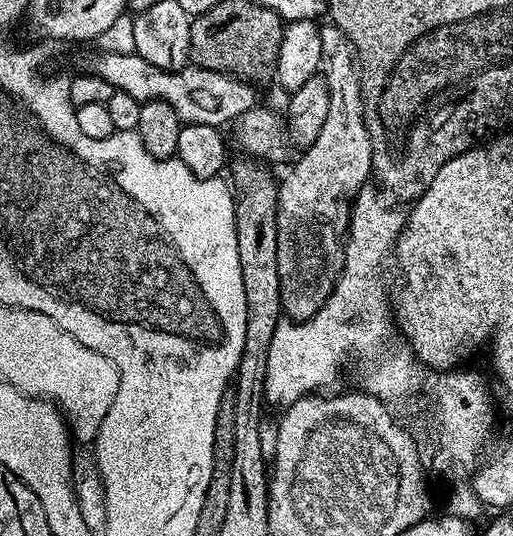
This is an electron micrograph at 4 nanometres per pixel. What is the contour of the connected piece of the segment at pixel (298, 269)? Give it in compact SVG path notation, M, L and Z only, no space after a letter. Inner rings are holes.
M334 24L319 26L321 32L321 77L327 81L329 112L325 124L317 132L317 140L302 151L299 163L291 174L279 182L279 207L277 208L277 272L279 273L279 304L292 323L312 318L329 300L339 275L343 272L345 235L349 229L349 203L372 177L371 145L369 132L363 119L363 97L359 87L359 72L351 42Z

